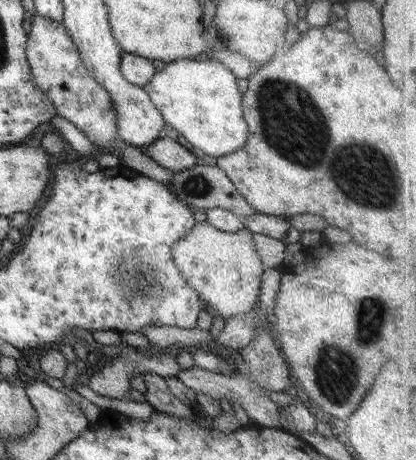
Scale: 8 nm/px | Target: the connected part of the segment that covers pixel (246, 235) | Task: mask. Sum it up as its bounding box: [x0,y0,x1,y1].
[172,222,266,320]

